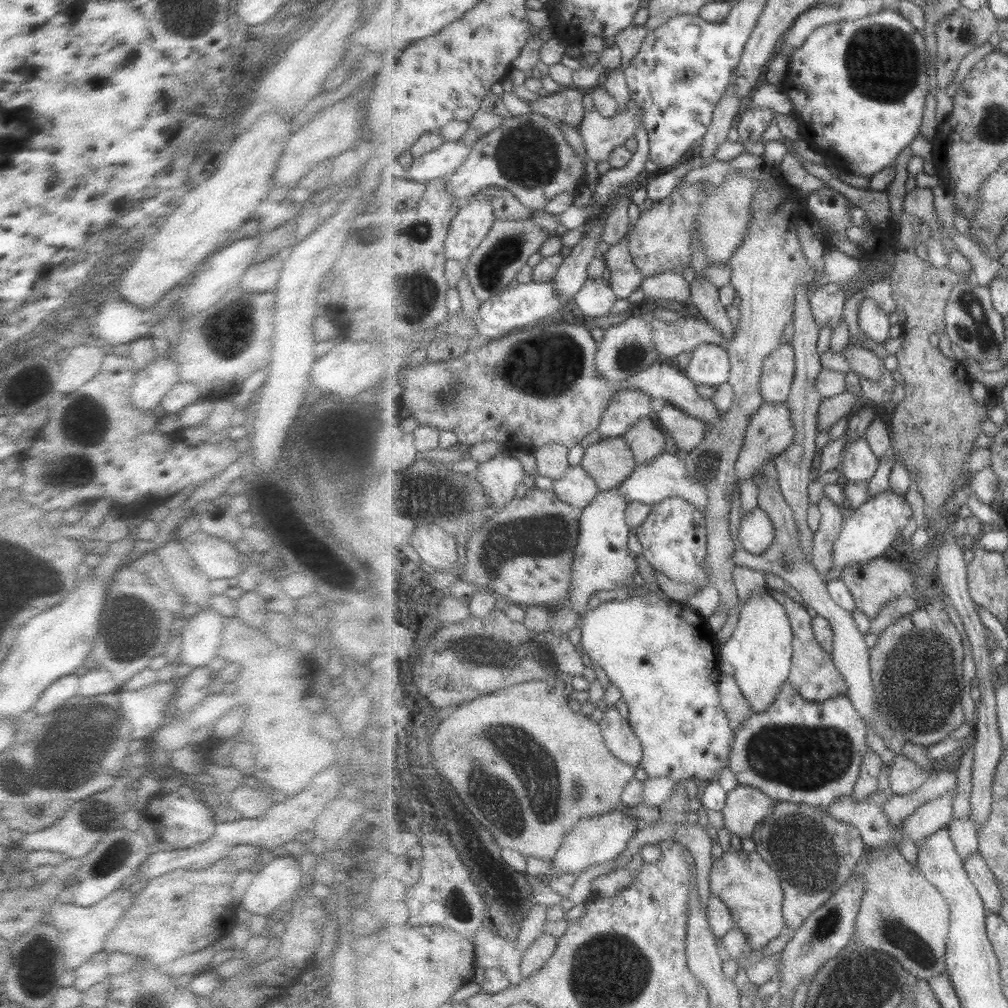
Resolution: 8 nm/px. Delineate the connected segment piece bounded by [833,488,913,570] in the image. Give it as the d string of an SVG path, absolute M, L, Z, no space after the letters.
M891 490L879 493L868 500L862 507L854 510L844 522L842 531L835 539L833 564L835 569L842 570L856 564L867 564L875 559L885 557L885 549L896 546L902 528L913 518L913 510L905 500L905 495Z

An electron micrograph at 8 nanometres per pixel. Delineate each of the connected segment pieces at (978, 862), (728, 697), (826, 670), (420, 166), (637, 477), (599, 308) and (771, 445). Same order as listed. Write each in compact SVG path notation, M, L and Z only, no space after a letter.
M977 851L967 857L965 863L970 880L974 882L986 908L989 912L999 913L1005 898L1000 889L1000 883L997 881L990 866L985 862L982 854Z
M721 675L719 681L720 700L734 730L739 730L753 714L748 700L741 696L740 686L734 675Z
M769 589L769 591L771 591L772 595L786 608L790 616L791 626L794 629L794 656L788 683L799 692L804 699L817 703L847 695L847 681L841 672L839 672L833 660L832 653L828 653L815 636L813 628L814 617L809 616L809 612L805 610L803 605L799 604L799 602L795 602L790 595L787 596L786 593L773 591L771 589Z
M460 140L445 141L439 148L419 156L405 176L418 183L450 177L466 161L471 151L472 147Z
M673 449L653 458L650 463L637 466L630 478L622 482L618 488L621 488L622 496L625 496L630 503L654 505L669 497L679 497L691 501L702 510L703 514L706 504L709 503L709 492L706 492L706 485L694 480L694 477L688 474L686 461L676 456Z
M587 278L583 289L575 295L575 304L584 316L607 316L618 298L609 282L600 278Z
M764 403L759 413L751 419L750 427L747 429L745 446L739 453L736 462L736 473L740 480L753 478L761 465L764 465L771 456L777 457L791 446L797 438L797 428L794 428L794 414L791 406L785 403Z

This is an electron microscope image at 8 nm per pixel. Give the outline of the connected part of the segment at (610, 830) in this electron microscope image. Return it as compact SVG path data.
M621 810L582 819L575 825L575 829L571 833L567 833L560 851L551 860L554 864L554 871L579 874L579 872L589 868L589 866L593 866L593 864L615 861L627 850L630 840L640 830L640 824L641 822L637 824L637 820L633 816L629 816L629 814L621 812Z

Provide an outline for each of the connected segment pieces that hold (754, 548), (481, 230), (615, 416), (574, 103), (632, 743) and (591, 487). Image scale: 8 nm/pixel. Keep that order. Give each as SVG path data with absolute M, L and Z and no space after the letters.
M761 507L741 515L737 540L750 556L759 556L769 550L775 537L774 521Z
M475 199L461 206L448 232L447 260L459 260L465 264L497 219L494 206L489 199Z
M637 389L617 391L597 430L601 438L624 436L639 420L650 417L654 401L646 392Z
M577 88L559 89L553 94L539 94L534 102L528 102L535 113L562 121L578 128L586 118L583 108L583 91Z
M611 706L603 713L599 723L603 727L603 736L610 752L626 764L639 766L643 757L642 741L635 734L628 718L623 718L623 714Z
M580 464L570 466L562 479L554 481L556 495L575 508L584 509L601 492L595 479Z

